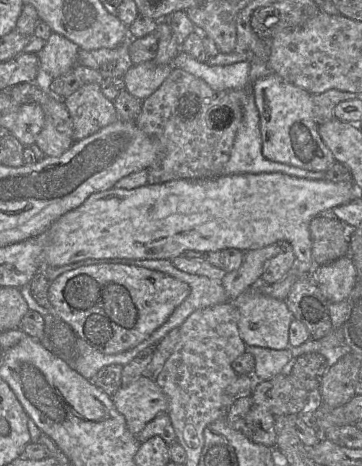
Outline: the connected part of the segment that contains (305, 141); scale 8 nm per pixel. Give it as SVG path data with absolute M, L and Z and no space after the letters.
M271 71L266 76L254 81L251 86L255 105L259 113L263 155L269 160L306 170L328 171L336 162L336 159L319 135L318 124L315 122L313 116L312 94L285 81Z

